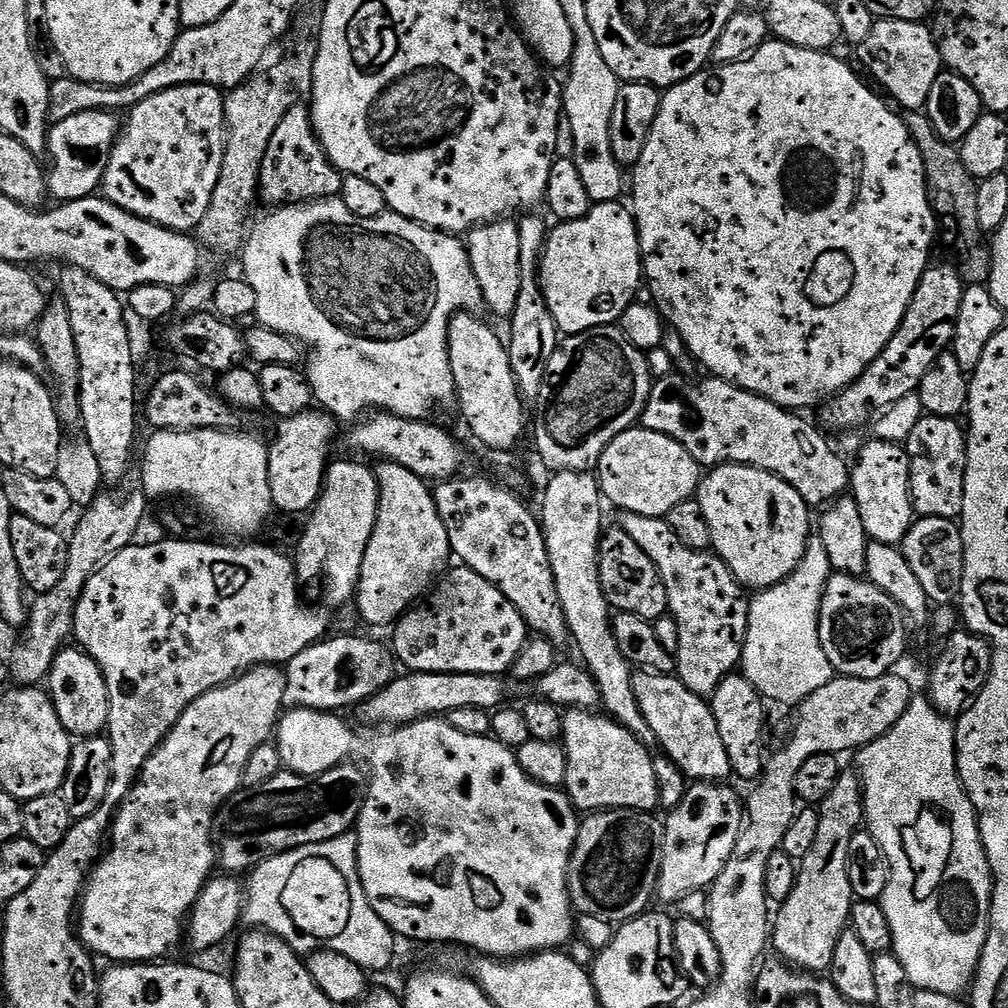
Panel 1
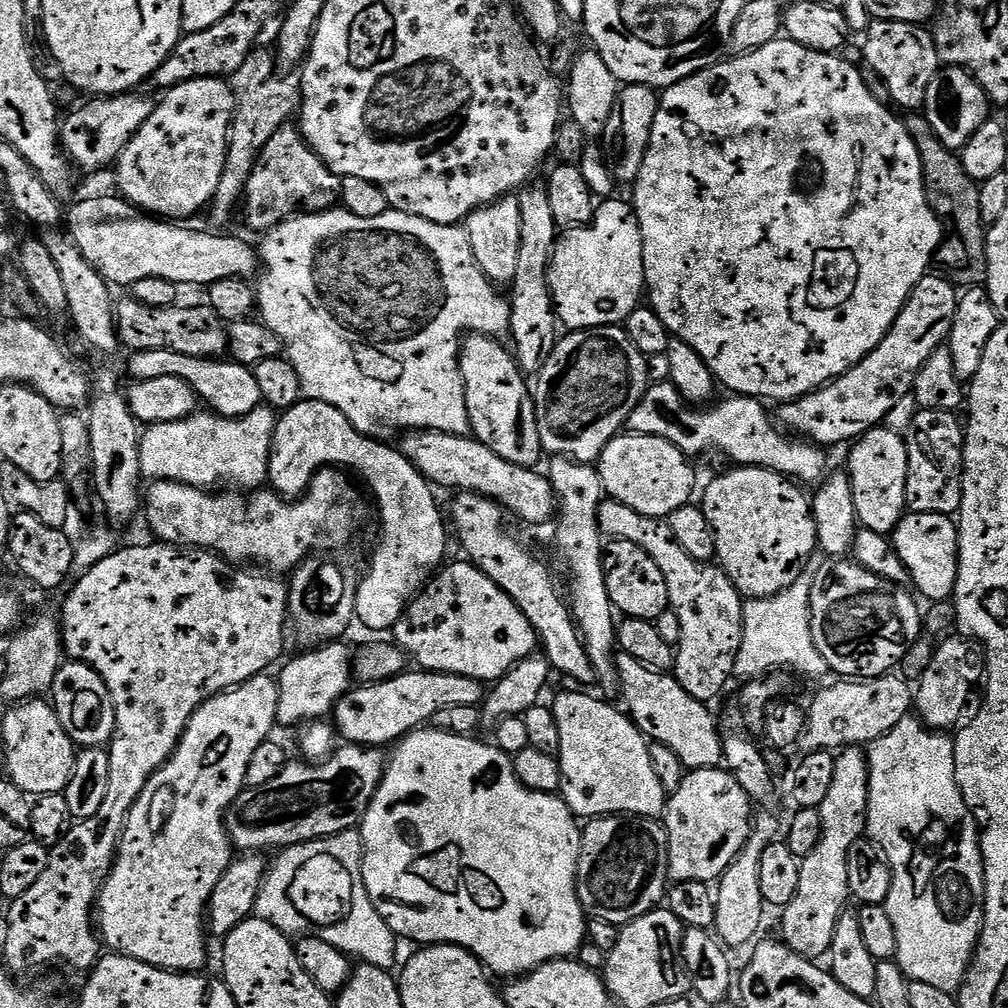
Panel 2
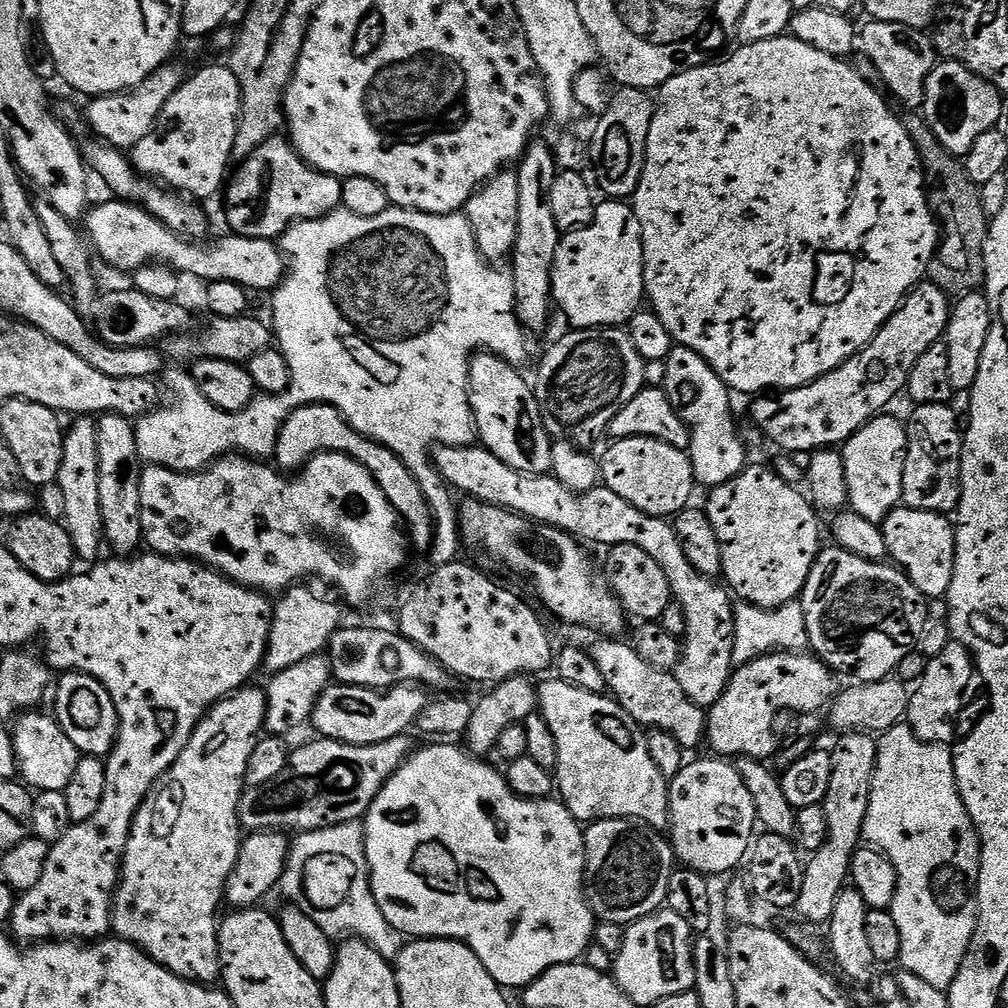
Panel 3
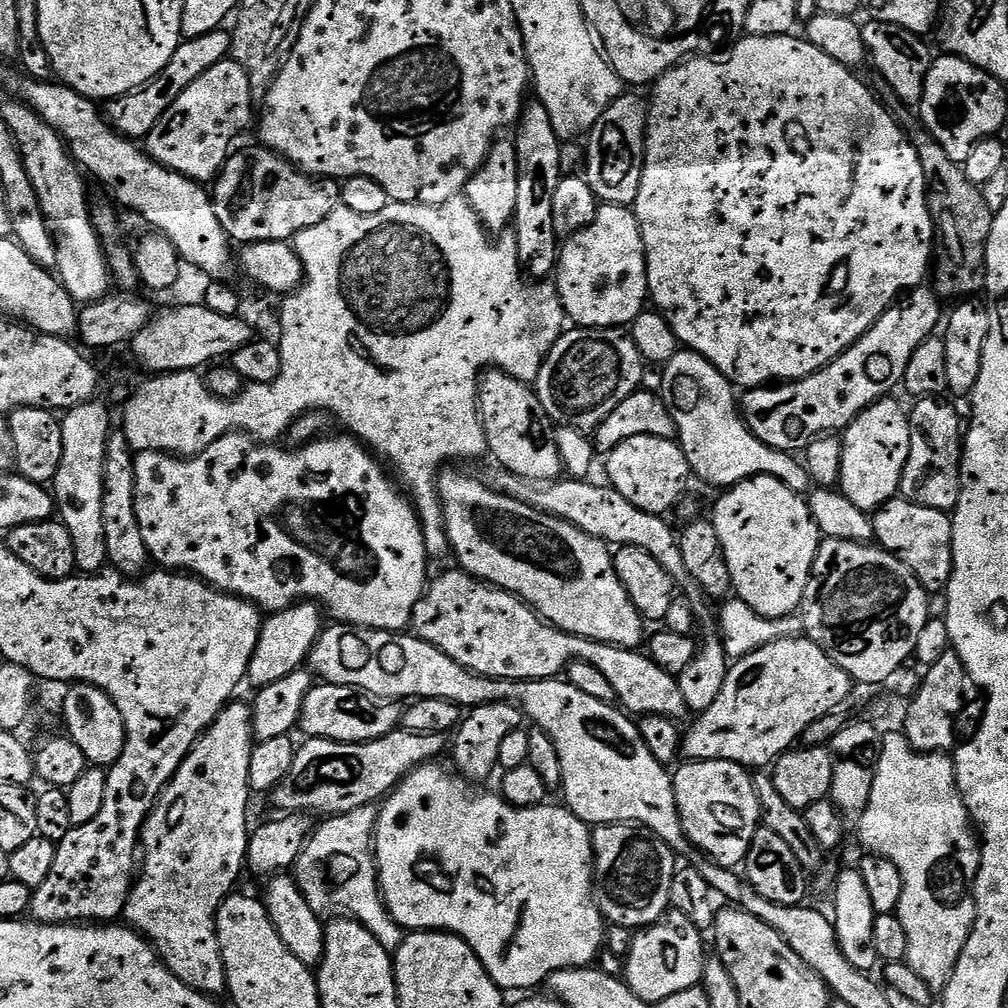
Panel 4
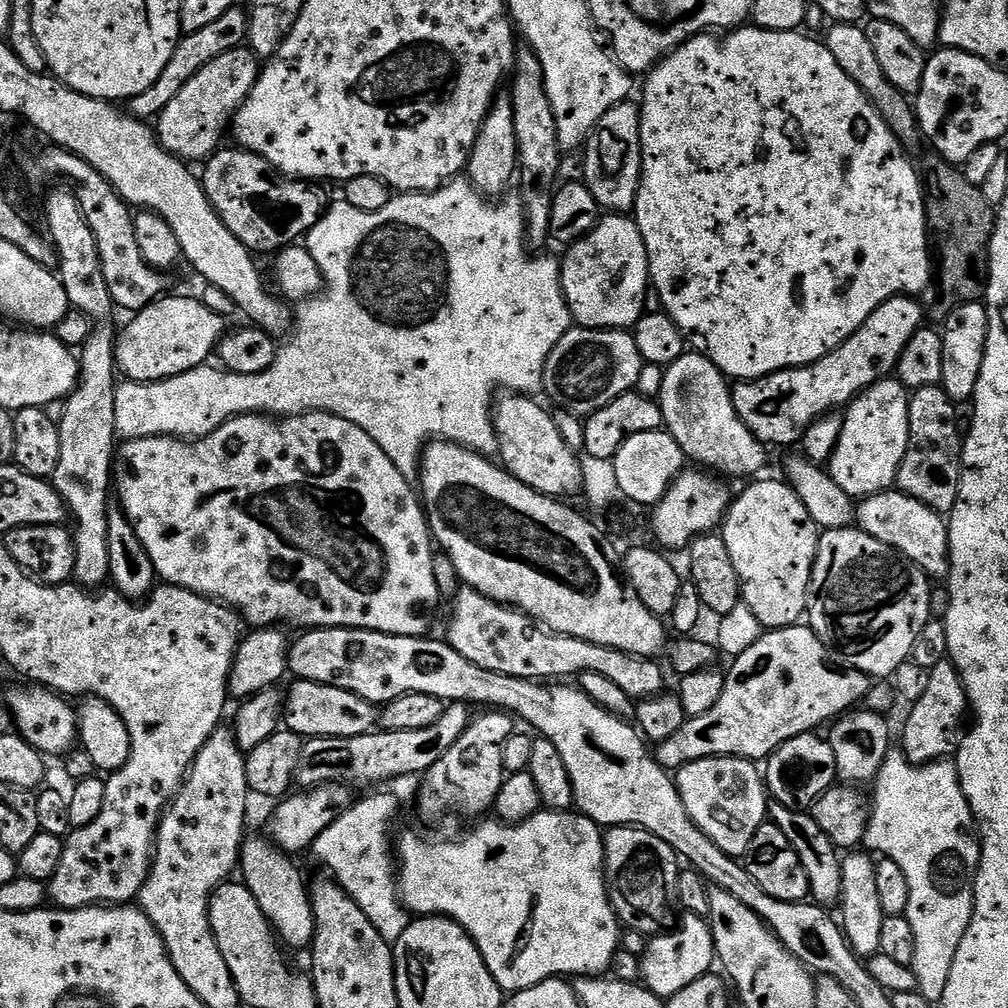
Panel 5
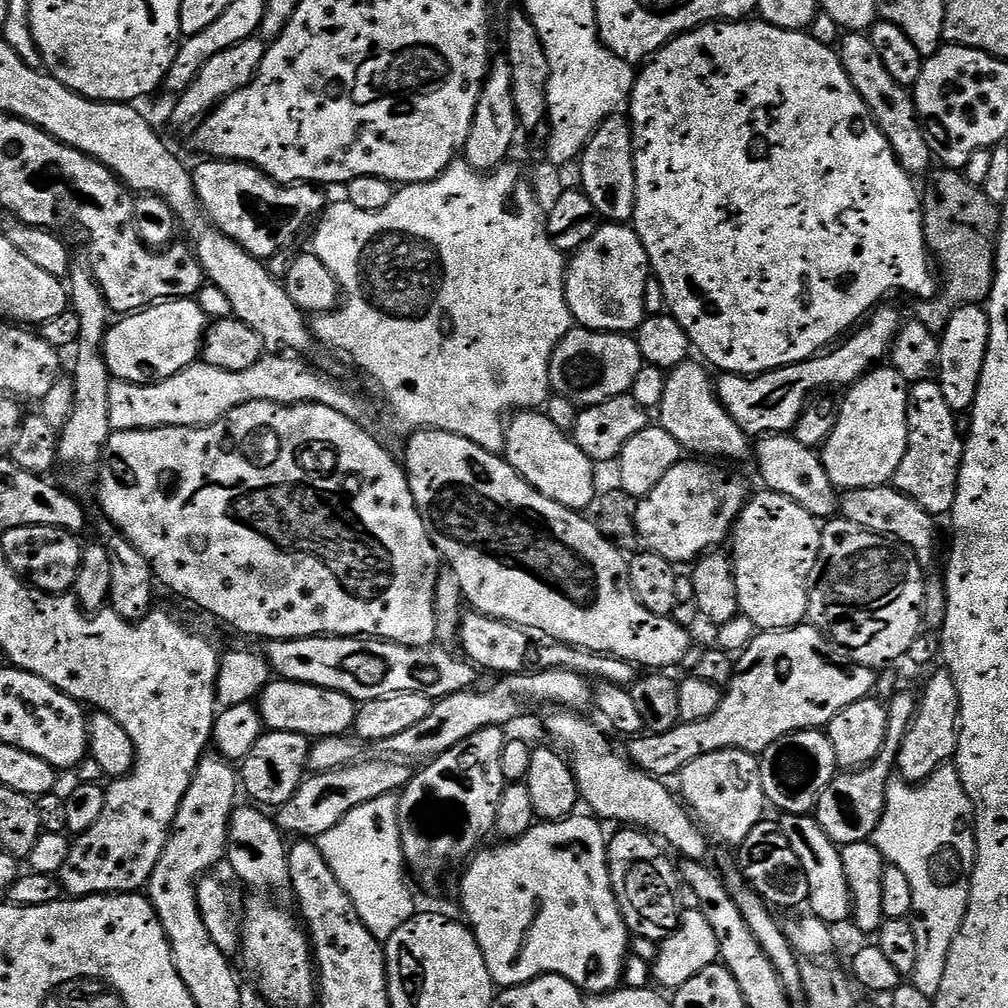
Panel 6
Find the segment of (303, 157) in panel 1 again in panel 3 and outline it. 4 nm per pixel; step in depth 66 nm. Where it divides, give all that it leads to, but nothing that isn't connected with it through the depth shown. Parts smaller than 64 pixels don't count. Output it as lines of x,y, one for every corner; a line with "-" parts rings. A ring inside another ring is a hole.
277,134
262,142
258,150
254,150
246,159
239,161
240,169
233,171
228,192
228,224
233,233
246,238
262,238
275,241
284,235
293,224
301,220
320,220
341,207
342,180
339,176
331,176
311,168
292,147
291,140

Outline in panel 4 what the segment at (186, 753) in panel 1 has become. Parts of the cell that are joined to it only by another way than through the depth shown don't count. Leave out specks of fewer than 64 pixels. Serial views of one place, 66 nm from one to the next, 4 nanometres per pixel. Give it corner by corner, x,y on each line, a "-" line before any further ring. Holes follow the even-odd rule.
232,702
221,708
212,725
198,737
196,745
188,751
188,756
182,762
182,766
178,766
171,782
165,784
164,791
157,798
152,813
144,823
144,828
140,831
142,863
139,865
138,875
132,885
132,892
128,895
128,901
124,903
123,919
155,948
156,955
164,962
164,967
171,970
172,974
177,976
186,986
190,986
195,992
204,993
209,998
220,998
220,995
225,995
227,989
226,970
223,968
222,954
219,952
218,934
216,933
216,913
220,904
233,894
237,887
235,886
236,879
239,878
240,871
242,873
245,871
248,858
248,838
250,835
250,823
248,824
248,796
250,797
248,771
250,770
250,754
254,747
252,710
247,703
236,703

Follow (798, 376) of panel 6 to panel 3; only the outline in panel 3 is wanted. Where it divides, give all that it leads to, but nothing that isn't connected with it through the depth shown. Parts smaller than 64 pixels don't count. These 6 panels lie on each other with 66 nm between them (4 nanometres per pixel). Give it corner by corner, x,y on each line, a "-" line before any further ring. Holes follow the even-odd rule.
921,282
908,293
900,308
880,327
876,337
867,344
861,352
854,354
842,366
830,370
822,378
810,382
801,388
786,388
775,394
760,394
752,404
752,420
764,431
768,440
773,440
788,454
804,452
811,454
822,448
836,448
848,443
850,437
859,428
866,426
873,418
881,415
884,408
896,395
903,393
908,387
910,370
914,370
914,362
930,350
930,346
941,343
942,337
948,331
950,315
950,297
931,282

